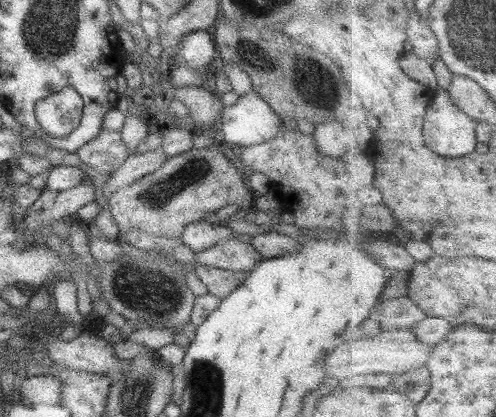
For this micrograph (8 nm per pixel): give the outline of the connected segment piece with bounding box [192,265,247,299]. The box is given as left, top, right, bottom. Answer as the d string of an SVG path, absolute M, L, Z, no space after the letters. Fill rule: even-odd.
M193 265L198 279L206 285L208 293L218 298L228 297L247 278L247 272L224 270L214 266Z

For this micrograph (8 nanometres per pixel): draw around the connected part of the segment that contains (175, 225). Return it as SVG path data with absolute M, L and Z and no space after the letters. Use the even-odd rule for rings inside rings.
M192 148L164 162L155 172L134 185L120 188L108 196L108 210L118 225L120 238L130 229L140 229L154 236L178 238L192 222L230 205L250 210L254 193L245 186L240 170L220 150Z

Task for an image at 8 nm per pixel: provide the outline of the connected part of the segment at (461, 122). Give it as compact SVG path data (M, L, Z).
M440 87L433 92L433 100L425 122L425 140L431 150L446 158L464 158L472 155L478 148L477 125L476 119L462 111L451 98L450 89Z

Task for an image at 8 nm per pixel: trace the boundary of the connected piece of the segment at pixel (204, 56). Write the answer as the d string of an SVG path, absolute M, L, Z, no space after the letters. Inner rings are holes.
M211 29L192 31L184 35L180 46L178 63L194 68L194 70L206 70L208 64L213 65L214 62L218 62L218 50Z

